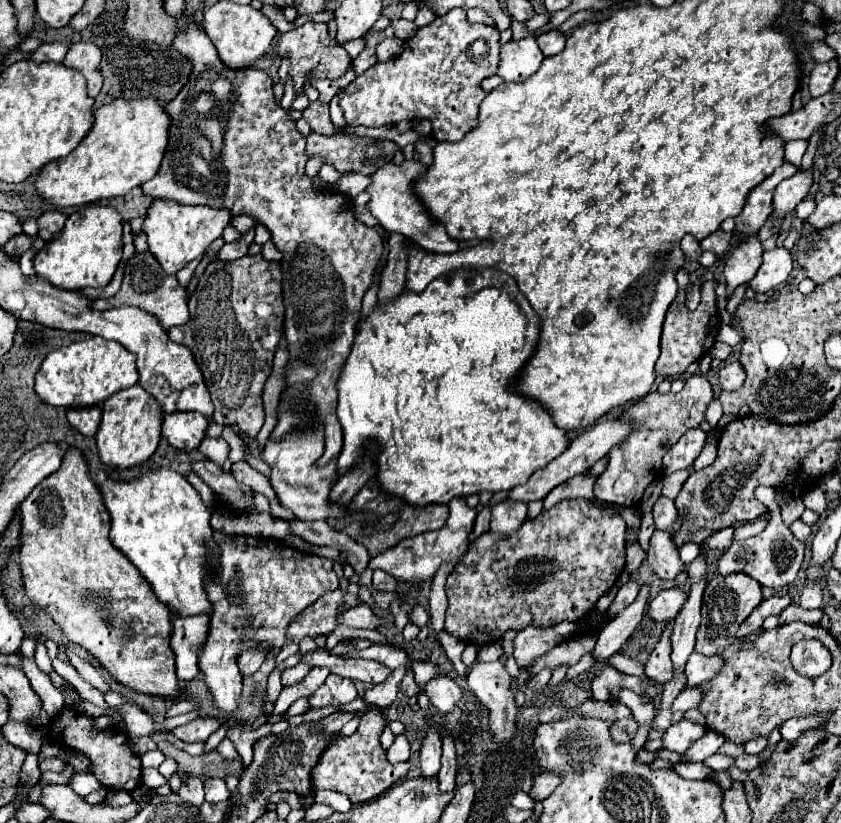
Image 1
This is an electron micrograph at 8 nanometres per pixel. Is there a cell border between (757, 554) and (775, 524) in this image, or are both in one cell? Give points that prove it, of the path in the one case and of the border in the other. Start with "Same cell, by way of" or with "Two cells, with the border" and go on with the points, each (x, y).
Same cell, by way of (766, 540)

